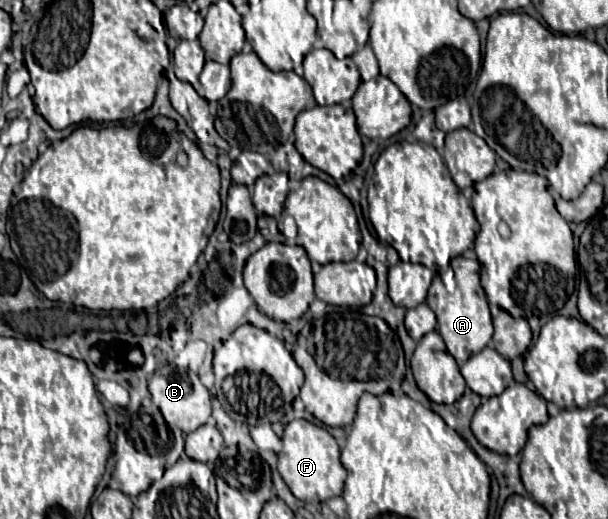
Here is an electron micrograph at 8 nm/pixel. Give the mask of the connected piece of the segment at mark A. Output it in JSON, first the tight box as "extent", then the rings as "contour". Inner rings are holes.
{"extent":[427,258,494,367],"contour":[[[456,258],[451,261],[454,271],[452,276],[446,276],[446,290],[448,290],[448,302],[438,302],[438,296],[427,295],[427,304],[435,312],[437,318],[437,330],[444,338],[446,350],[456,358],[461,367],[470,356],[478,354],[482,348],[490,344],[494,328],[490,320],[490,309],[486,302],[486,294],[482,290],[480,281],[480,264],[472,258]]]}

